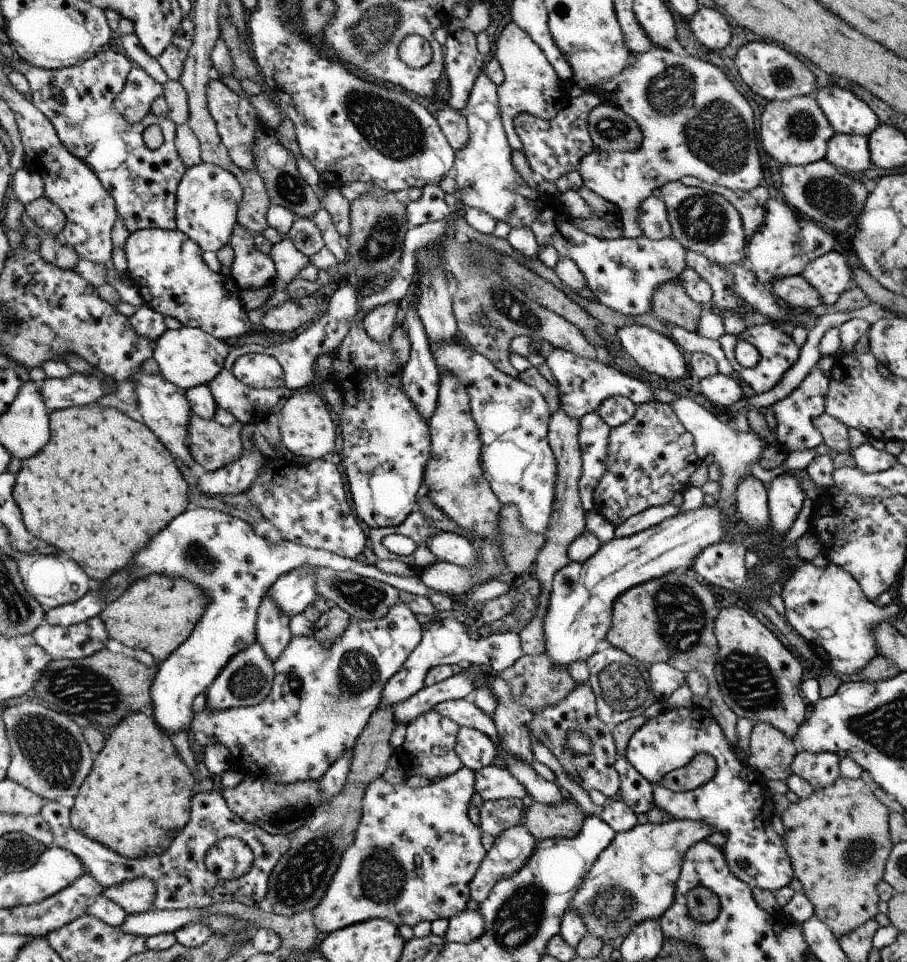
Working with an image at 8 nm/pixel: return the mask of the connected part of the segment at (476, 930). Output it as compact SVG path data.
M466 909L454 918L449 918L448 922L444 936L448 942L470 944L484 934L485 919L478 911Z

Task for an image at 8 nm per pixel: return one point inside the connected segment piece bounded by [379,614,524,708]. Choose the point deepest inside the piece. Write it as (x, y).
(444, 641)

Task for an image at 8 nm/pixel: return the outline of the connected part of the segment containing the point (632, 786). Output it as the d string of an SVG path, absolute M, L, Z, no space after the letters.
M617 754L616 772L620 779L622 802L625 802L634 814L646 814L655 806L653 802L652 784L650 784L625 756Z

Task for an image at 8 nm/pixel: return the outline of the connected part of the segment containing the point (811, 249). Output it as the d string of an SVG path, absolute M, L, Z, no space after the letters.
M770 198L764 206L764 212L764 224L756 230L745 248L746 264L756 275L756 282L762 286L770 288L778 278L801 275L808 262L835 250L835 234L801 215L787 203Z

